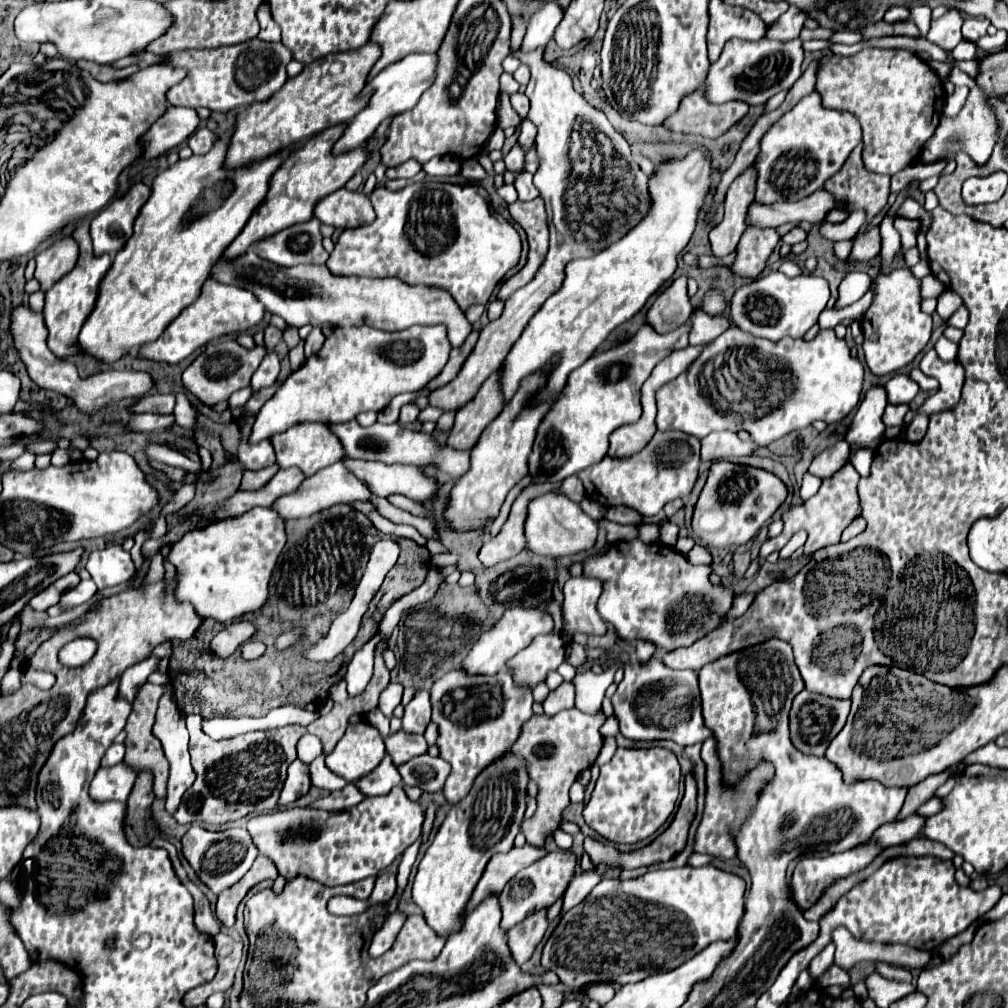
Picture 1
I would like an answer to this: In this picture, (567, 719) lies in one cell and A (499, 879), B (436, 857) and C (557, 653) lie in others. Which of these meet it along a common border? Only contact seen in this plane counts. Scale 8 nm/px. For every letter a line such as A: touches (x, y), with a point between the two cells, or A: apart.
A: touches (535, 844)
B: touches (523, 763)
C: apart

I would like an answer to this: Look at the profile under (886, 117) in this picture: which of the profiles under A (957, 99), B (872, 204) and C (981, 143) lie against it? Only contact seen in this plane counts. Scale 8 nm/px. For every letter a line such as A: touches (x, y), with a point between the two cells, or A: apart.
A: touches (943, 104)
B: touches (867, 168)
C: touches (929, 138)

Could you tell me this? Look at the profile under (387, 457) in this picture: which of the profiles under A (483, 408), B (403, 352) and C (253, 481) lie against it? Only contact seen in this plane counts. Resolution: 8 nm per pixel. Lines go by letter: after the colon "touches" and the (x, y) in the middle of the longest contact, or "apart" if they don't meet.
A: touches (457, 449)
B: touches (342, 422)
C: apart

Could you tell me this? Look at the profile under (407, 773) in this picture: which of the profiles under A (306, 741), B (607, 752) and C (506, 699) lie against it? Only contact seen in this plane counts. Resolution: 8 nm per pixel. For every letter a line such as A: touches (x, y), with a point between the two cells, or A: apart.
A: apart
B: apart
C: touches (450, 771)

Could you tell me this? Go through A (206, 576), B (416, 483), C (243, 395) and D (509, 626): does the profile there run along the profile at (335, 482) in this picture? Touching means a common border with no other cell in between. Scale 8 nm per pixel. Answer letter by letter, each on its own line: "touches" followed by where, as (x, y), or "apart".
A: touches (278, 514)
B: touches (357, 476)
C: apart
D: apart

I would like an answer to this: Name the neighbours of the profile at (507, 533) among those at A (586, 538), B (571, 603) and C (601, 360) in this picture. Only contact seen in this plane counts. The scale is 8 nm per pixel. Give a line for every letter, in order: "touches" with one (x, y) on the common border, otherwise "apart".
A: touches (527, 514)
B: apart
C: touches (544, 482)

